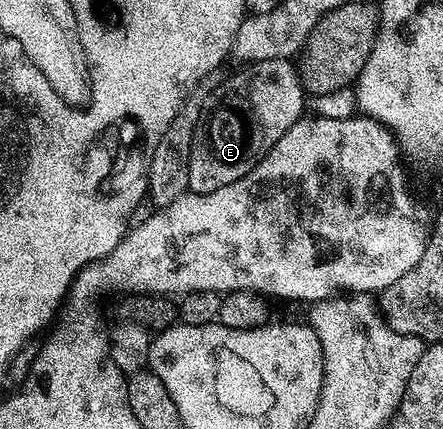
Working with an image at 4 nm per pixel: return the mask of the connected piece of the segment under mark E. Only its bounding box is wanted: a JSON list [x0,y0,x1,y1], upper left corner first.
[189,58,305,194]

